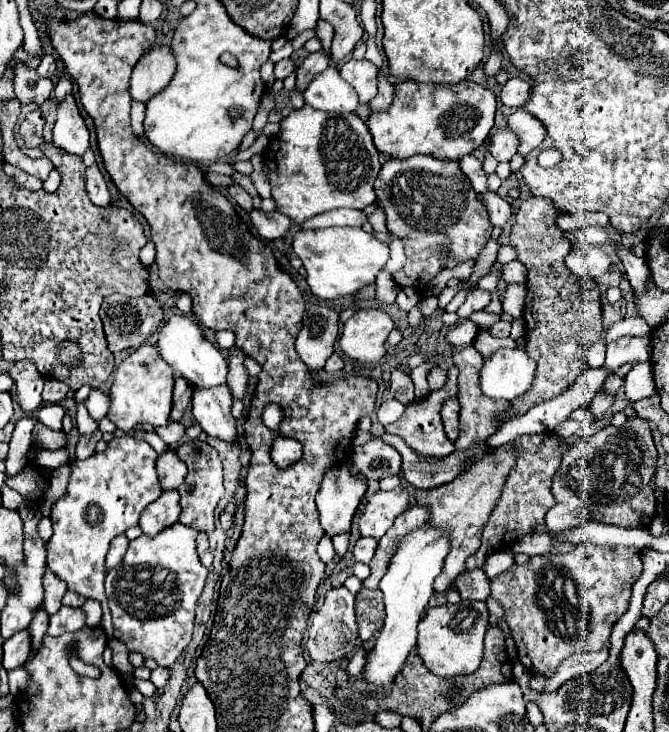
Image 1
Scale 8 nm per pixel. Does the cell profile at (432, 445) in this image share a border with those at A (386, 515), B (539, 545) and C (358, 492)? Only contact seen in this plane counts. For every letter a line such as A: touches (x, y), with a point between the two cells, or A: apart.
A: apart
B: apart
C: apart

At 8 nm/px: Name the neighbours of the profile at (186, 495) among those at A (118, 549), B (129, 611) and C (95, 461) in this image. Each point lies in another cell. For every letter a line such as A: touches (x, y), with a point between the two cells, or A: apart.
A: apart
B: touches (189, 526)
C: apart

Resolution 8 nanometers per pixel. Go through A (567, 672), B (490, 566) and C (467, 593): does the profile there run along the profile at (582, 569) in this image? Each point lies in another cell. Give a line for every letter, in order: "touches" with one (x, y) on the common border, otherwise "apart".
A: touches (575, 653)
B: touches (503, 571)
C: touches (489, 588)

